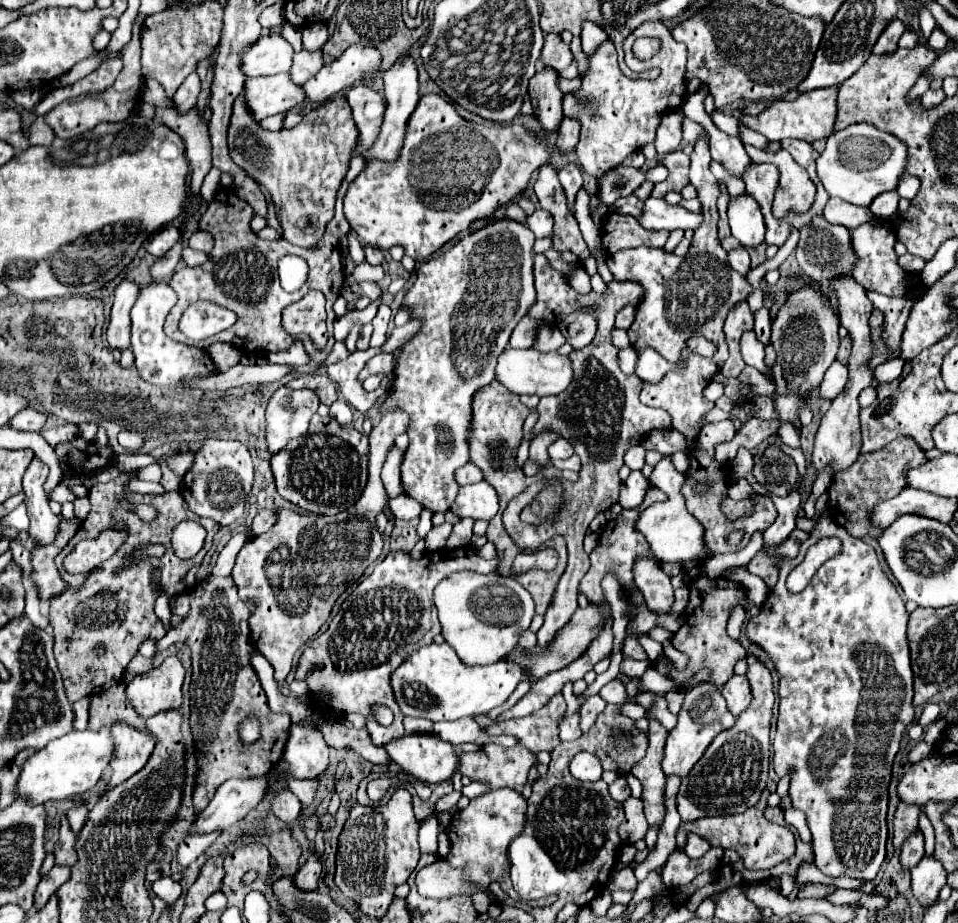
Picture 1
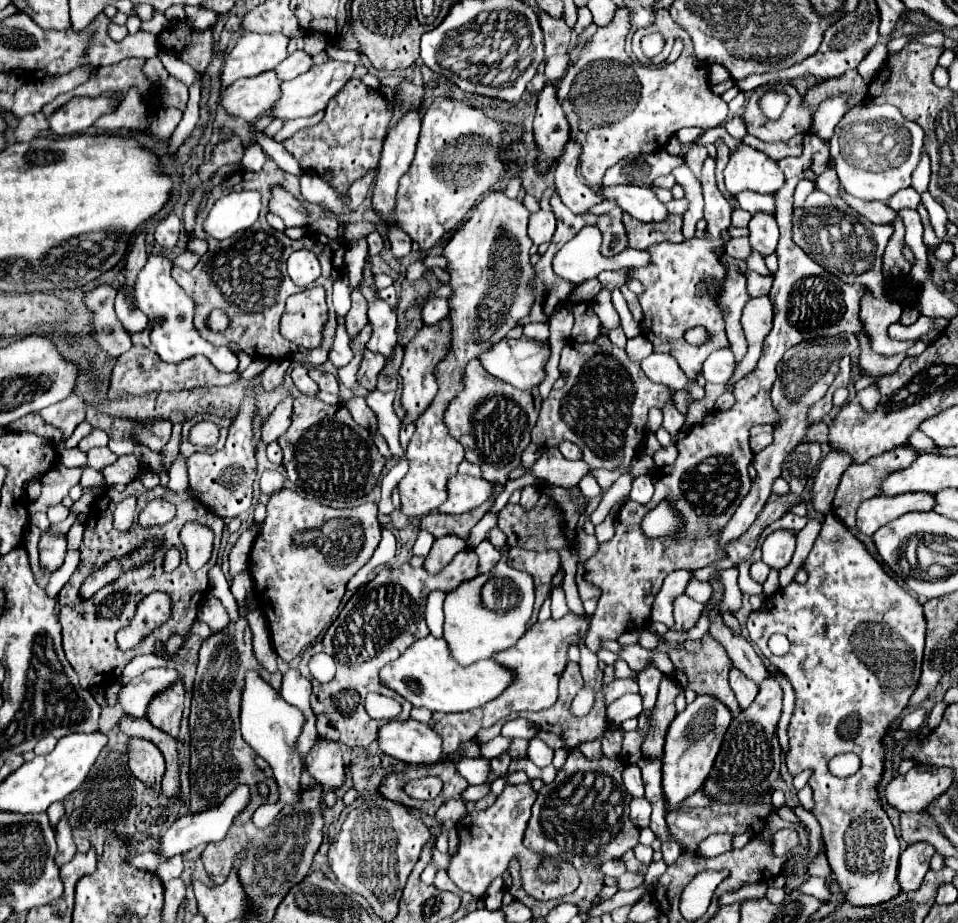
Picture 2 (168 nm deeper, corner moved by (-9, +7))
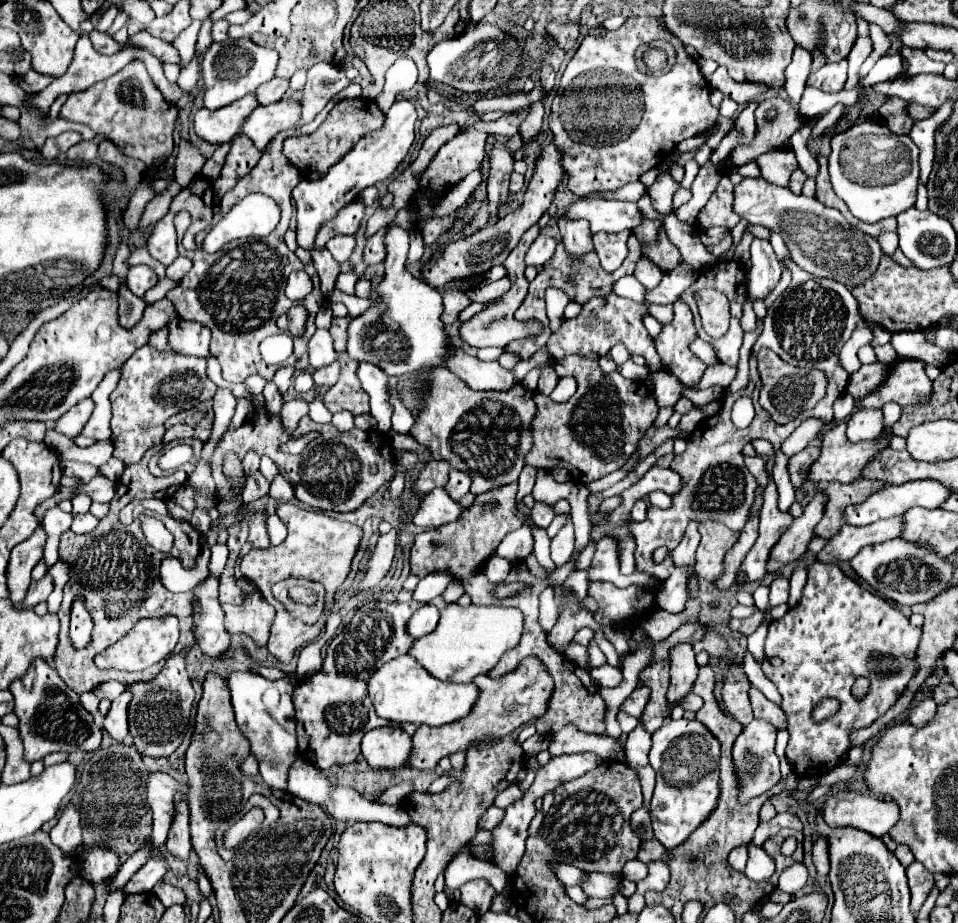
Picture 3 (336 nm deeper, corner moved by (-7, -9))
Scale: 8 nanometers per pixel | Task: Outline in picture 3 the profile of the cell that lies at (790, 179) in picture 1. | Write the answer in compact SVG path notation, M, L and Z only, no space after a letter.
M778 150L764 154L756 160L760 174L766 176L768 182L776 186L788 186L792 172L798 168L798 160L794 150Z

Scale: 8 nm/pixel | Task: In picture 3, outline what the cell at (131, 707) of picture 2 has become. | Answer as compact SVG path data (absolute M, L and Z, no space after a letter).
M130 690L122 692L112 702L110 712L104 718L104 728L118 742L122 742L130 734L130 730L128 730L128 704L130 704L130 700L132 700L132 692Z

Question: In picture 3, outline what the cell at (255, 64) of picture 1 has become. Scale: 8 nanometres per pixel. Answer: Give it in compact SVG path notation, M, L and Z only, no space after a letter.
M228 38L226 42L214 42L202 58L202 78L206 88L204 106L208 110L218 110L224 108L226 104L232 104L234 100L244 98L246 94L256 92L260 84L274 78L276 64L278 64L276 50L258 46L248 38L240 38L240 40Z

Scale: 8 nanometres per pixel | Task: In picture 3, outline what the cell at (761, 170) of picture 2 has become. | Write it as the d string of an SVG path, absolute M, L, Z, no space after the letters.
M762 176L744 178L734 186L734 212L750 224L776 230L784 238L792 262L812 276L836 280L852 290L856 284L864 284L864 280L876 274L882 256L878 240L852 228L838 210L820 204L816 198L794 194L790 188L766 182Z

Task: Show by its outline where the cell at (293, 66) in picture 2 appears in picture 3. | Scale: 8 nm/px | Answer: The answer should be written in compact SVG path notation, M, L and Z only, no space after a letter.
M272 78L270 82L262 84L258 90L256 90L256 98L262 106L266 104L272 104L272 102L278 102L288 90L288 80L284 78Z

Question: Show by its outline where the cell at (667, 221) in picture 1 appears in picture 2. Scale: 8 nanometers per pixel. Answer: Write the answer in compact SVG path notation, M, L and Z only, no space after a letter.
M614 184L600 188L598 194L604 200L614 200L626 214L642 222L658 222L668 214L666 206L656 198L652 188L634 184Z

